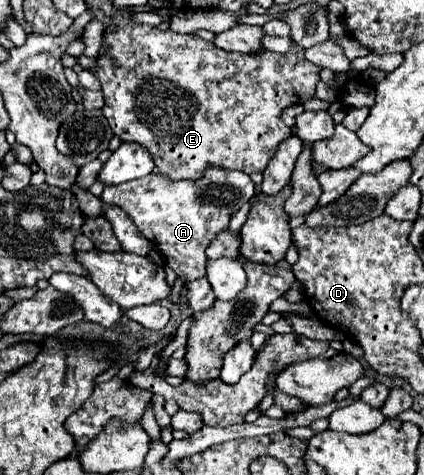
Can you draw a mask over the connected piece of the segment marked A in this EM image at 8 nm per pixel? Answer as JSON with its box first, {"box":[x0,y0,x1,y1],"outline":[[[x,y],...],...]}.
{"box":[102,167,254,283],"outline":[[[210,167],[200,181],[170,181],[168,177],[150,173],[122,185],[106,185],[102,201],[122,207],[138,225],[140,233],[162,253],[166,265],[174,269],[182,283],[188,283],[204,277],[206,247],[220,231],[228,229],[232,215],[254,193],[254,183],[246,173]]]}

